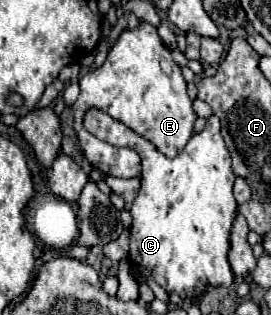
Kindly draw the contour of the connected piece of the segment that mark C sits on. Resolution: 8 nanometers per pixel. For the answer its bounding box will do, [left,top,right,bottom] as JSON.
[84,109,236,299]

